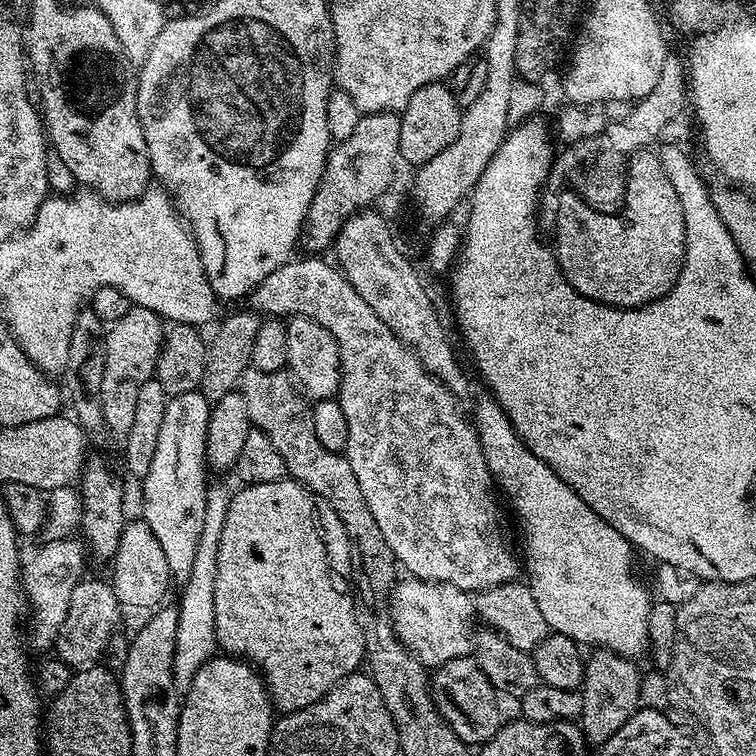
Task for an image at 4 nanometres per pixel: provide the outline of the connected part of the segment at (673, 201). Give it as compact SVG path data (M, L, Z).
M637 149L627 153L624 158L624 172L608 172L606 166L608 160L602 156L599 158L596 168L590 173L582 173L584 168L576 162L569 165L569 176L566 182L569 186L558 198L552 230L554 230L554 251L559 268L563 276L567 278L572 286L584 297L598 301L600 304L610 305L614 308L640 308L642 305L649 304L652 301L660 300L667 294L673 286L676 285L678 274L681 272L681 266L684 264L685 254L685 218L682 216L681 199L678 198L677 190L670 183L669 175L660 162L660 156L651 149Z

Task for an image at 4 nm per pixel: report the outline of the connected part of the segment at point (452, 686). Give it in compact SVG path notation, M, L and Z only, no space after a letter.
M472 656L454 658L450 662L439 665L431 673L430 687L432 690L432 701L436 704L436 709L442 714L442 718L462 738L462 742L469 746L481 746L495 736L495 732L501 728L502 718L500 718L500 704L496 687L482 674L478 662Z

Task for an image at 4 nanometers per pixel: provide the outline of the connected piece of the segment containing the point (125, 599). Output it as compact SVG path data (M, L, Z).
M143 518L129 519L122 530L122 538L118 542L118 550L110 561L112 576L110 583L118 602L125 609L155 609L165 603L164 595L168 592L168 584L172 580L170 566L166 566L166 553L162 550L158 538L154 538L154 530Z

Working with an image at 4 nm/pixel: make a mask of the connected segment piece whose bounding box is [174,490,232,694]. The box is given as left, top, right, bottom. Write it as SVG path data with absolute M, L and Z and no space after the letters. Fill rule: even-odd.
M209 490L206 494L206 520L202 522L202 536L198 550L194 550L194 570L183 581L178 601L178 630L174 650L174 686L187 694L194 682L194 674L207 660L217 655L216 627L214 626L214 574L218 570L218 542L222 542L222 526L226 526L226 510L232 501L226 491Z

